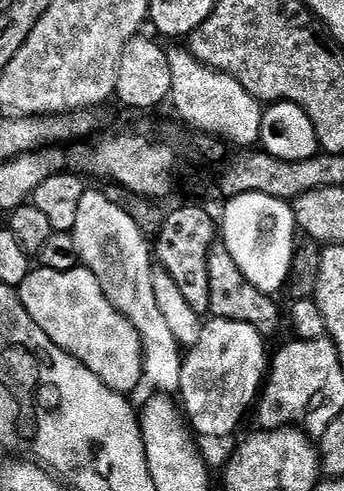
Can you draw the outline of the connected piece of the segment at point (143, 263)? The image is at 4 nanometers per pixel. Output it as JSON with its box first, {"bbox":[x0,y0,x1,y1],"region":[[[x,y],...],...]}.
{"bbox":[74,188,182,396],"region":[[[92,188],[85,189],[82,204],[78,204],[74,233],[83,269],[96,277],[98,284],[102,284],[102,292],[106,292],[106,300],[110,300],[110,304],[114,304],[114,308],[122,312],[138,332],[144,349],[143,385],[148,385],[160,396],[175,395],[182,376],[182,347],[170,332],[154,297],[154,254],[149,239],[145,238],[138,224],[122,212],[122,208],[110,204],[107,193],[100,191],[99,194]]]}

